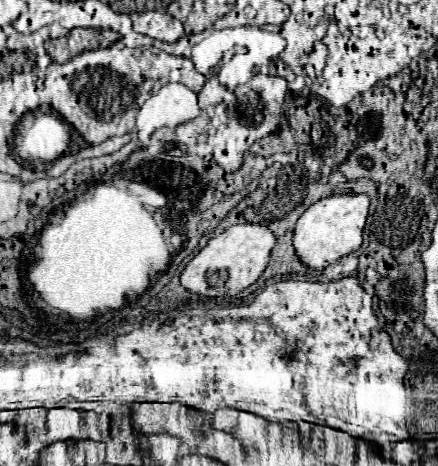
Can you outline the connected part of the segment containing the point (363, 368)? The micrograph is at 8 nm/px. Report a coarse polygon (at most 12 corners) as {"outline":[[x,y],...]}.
{"outline":[[354,276],[248,304],[308,358],[322,422],[408,438],[408,362]]}

